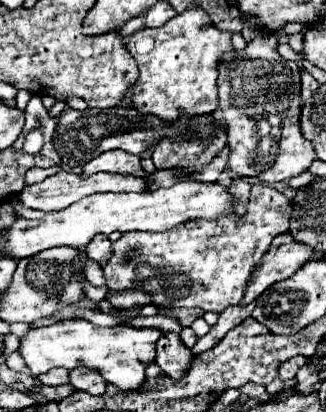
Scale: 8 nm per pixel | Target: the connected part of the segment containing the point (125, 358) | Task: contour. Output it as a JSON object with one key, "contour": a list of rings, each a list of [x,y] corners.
{"contour":[[[68,319],[52,323],[48,327],[30,327],[28,333],[20,339],[18,353],[22,355],[34,377],[50,371],[52,367],[76,369],[84,365],[90,369],[98,369],[108,383],[124,391],[134,391],[144,383],[144,369],[156,357],[154,347],[158,337],[160,329],[138,329],[130,325],[96,327],[86,319]]]}

